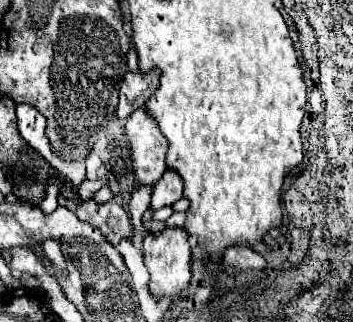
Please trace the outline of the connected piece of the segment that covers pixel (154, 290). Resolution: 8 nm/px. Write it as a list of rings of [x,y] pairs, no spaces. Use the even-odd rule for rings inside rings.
[[[165,227],[159,235],[147,233],[145,241],[143,241],[143,261],[149,271],[149,283],[147,283],[149,293],[155,299],[169,297],[171,301],[177,301],[181,297],[181,293],[187,289],[189,279],[191,279],[191,267],[189,267],[191,249],[189,249],[185,231],[177,229],[177,227],[175,229]]]

